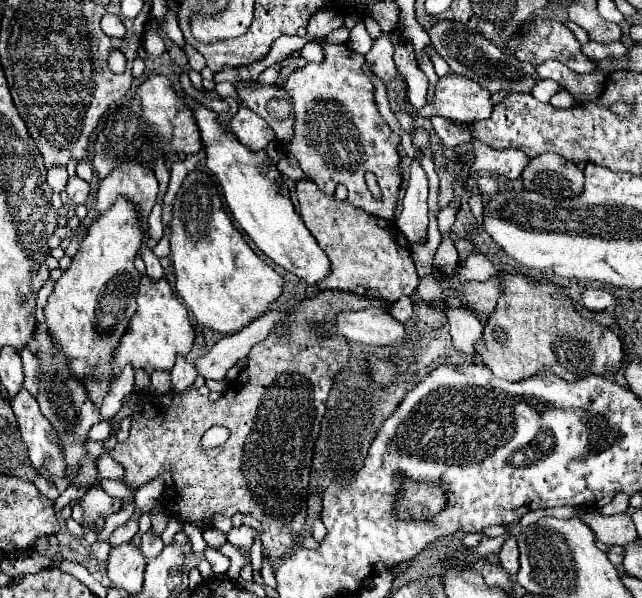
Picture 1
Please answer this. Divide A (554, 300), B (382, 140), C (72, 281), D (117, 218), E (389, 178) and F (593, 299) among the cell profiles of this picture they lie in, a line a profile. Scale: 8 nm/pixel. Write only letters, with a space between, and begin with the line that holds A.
A
B E
C D
F

